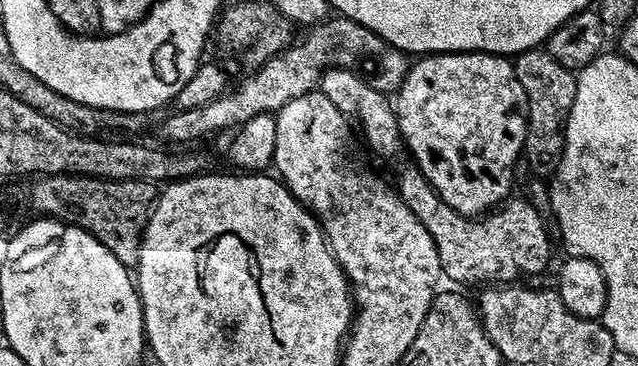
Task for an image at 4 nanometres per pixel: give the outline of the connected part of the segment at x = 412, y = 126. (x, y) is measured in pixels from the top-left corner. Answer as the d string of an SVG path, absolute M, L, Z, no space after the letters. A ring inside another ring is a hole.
M496 53L422 56L410 64L409 74L395 94L395 108L408 156L420 167L447 207L464 217L475 217L490 212L510 196L513 168L517 161L519 165L525 147L529 118L523 83L519 83L508 56Z

